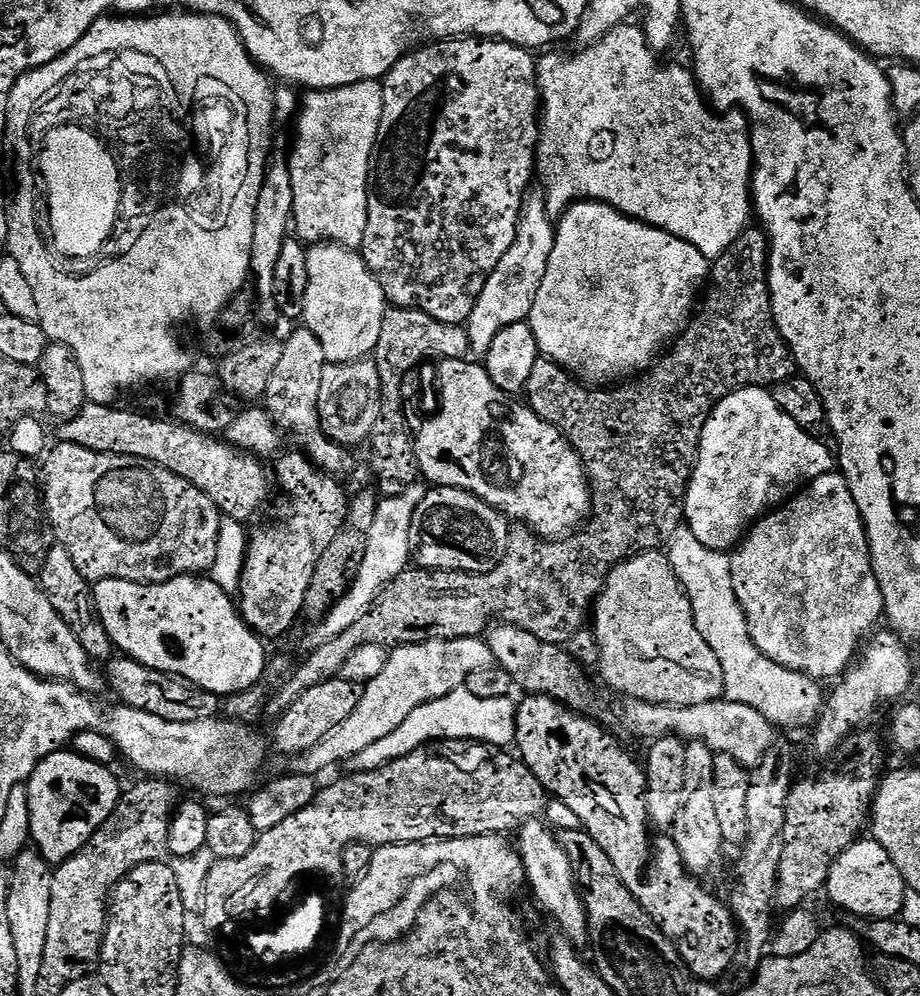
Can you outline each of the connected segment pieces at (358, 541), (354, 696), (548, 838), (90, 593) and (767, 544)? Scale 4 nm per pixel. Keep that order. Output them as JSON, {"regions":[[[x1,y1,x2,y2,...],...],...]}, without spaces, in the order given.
{"regions":[[[360,492,357,496,353,495,348,501,348,517,344,520,343,526,340,528,339,534,324,547,319,556,316,557,312,566,312,575,308,577,308,589,304,595,303,615,324,617,336,601,347,592,348,587,359,570,359,564,362,562,363,552,366,550,367,536,370,528,374,523,376,505,378,496,372,492]],[[342,676,324,680,318,686,304,691,277,719,278,726,274,732,275,750,282,754,296,756,306,749,317,747,322,737,352,714,357,708,358,700,357,685]],[[543,819,527,820,518,829,520,844,518,855,524,863,524,879,527,887,532,887,536,900,552,915,552,920,564,931,563,939,573,946,587,945,588,915,584,909,584,900,576,887,574,870,570,866,570,858,566,858,566,850,562,850,560,839]],[[53,543,52,548,48,551,44,567,38,573,38,583,45,595,48,596,50,605,54,606,54,610,81,640,86,654,96,662,98,660,111,661,114,656,114,645,108,636,108,631,104,628,103,622,96,615,93,585,80,573,78,566,74,566,74,558,70,558,70,554,64,549,62,543]],[[833,470,825,472,823,476,815,477,808,486,805,492,798,493,789,504,782,505,777,512,769,511,749,527,730,556,732,589,745,613,748,633,756,649,766,658,778,662,784,668,789,668,791,672,801,672,814,681,825,682,824,680,830,679,831,676,839,677,849,669,862,641,877,627,876,619,884,616,884,595,879,582,872,574,872,558,868,551,868,535,864,532,864,520,860,517,858,506,850,494,846,478,839,471]]]}

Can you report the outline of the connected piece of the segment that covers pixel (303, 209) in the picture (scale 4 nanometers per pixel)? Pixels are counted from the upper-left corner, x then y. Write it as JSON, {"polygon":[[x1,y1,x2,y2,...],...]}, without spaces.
{"polygon":[[363,80,345,88,312,90,305,96,300,141,290,159,295,235,304,242,326,240,333,245,359,245,368,217,370,165,384,89,380,80]]}

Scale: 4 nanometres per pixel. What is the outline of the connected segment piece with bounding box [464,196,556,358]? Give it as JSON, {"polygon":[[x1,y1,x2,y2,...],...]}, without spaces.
{"polygon":[[529,197,516,228,514,245,501,253,492,274,485,284,483,281,467,318,464,329,468,336,469,353,473,357,484,358,500,330,511,324,523,323,531,315,532,301,545,277,549,254,553,252,555,229,544,198]]}

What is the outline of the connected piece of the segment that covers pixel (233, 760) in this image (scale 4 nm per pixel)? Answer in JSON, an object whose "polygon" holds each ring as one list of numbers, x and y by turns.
{"polygon":[[117,703,115,707,108,712,106,735,115,744,121,757,125,756,138,771,144,772,140,774,147,774,152,778,167,778,172,782,181,780,208,796,236,796,239,792,247,793,257,783,256,775,264,764,264,740,242,724,244,722,233,722,228,718,170,722,166,718,158,718,158,714,146,714,146,710,130,708,126,704]]}

